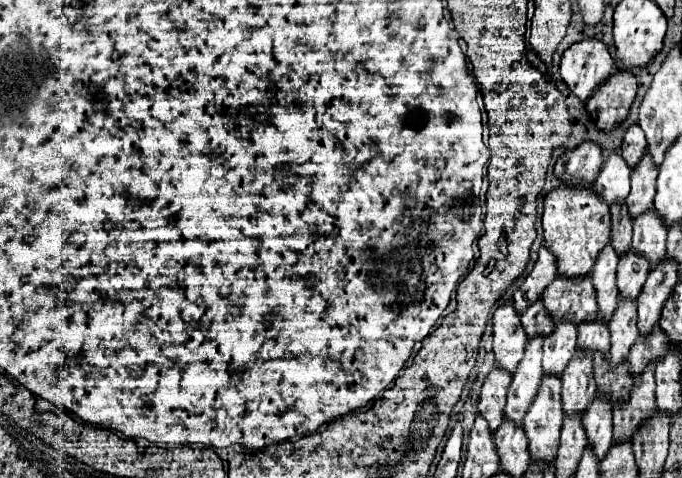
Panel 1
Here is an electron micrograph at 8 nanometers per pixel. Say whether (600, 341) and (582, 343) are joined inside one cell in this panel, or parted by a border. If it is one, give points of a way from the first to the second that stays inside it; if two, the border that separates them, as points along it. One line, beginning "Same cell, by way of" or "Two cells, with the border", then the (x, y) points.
Same cell, by way of (591, 344)

